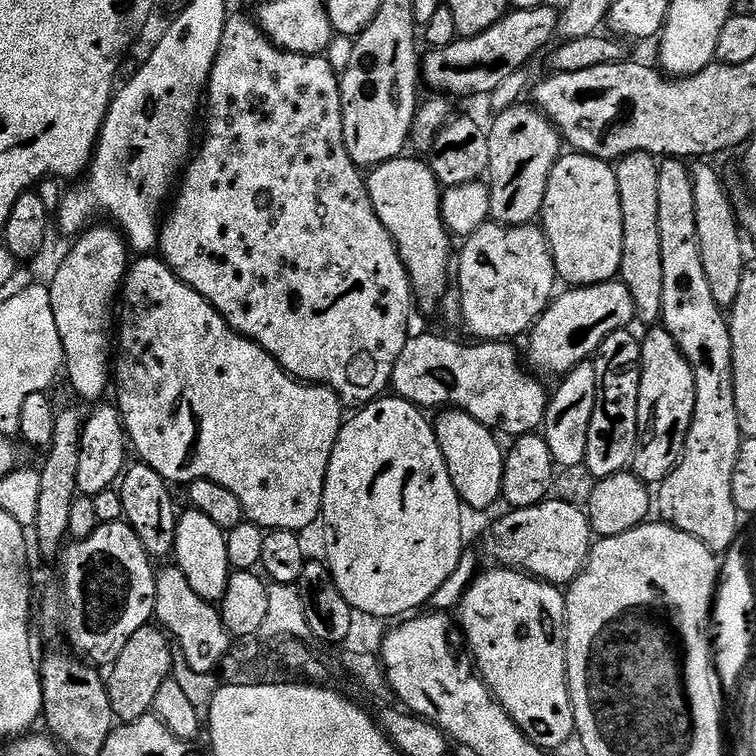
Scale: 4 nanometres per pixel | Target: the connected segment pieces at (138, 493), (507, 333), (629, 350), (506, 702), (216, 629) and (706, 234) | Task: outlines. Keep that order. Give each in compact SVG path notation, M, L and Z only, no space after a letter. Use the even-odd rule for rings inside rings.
M136 462L120 476L118 491L122 498L124 520L138 534L142 546L147 550L153 561L164 562L176 551L176 522L178 507L172 501L173 489L167 480L163 480L149 464Z
M489 222L482 225L472 236L467 237L463 241L463 244L464 249L461 252L459 249L458 252L458 264L460 260L460 316L464 319L465 326L476 335L473 337L480 342L508 342L513 339L511 336L522 335L521 337L523 337L531 329L532 325L539 320L540 315L547 310L548 305L554 299L554 293L557 291L556 284L558 285L558 277L556 267L554 266L554 258L552 257L552 251L548 245L548 239L543 227L531 223L524 224L520 228L506 228L503 224Z
M631 331L615 332L605 338L596 351L596 401L590 418L590 430L586 434L584 465L597 480L604 480L625 471L632 463L638 438L638 390L640 389L640 340L631 336Z
M492 566L489 572L481 571L472 585L464 589L458 609L475 671L488 685L496 703L504 707L508 717L528 735L530 742L545 750L562 747L568 739L573 739L576 730L568 689L564 598L565 593L555 584L545 584L535 576L511 568Z
M175 566L161 567L156 574L154 586L154 616L159 627L174 641L182 663L198 674L215 673L220 661L229 655L230 633L220 618L220 609L215 603L203 600L194 594L186 574ZM180 647L180 648L179 648Z
M700 162L692 168L692 181L694 182L694 222L698 222L698 250L702 254L702 270L706 270L706 282L710 282L710 294L714 296L714 302L719 304L721 309L731 309L732 304L738 298L738 289L742 287L742 274L746 263L744 256L745 237L738 223L738 214L723 184L720 176L711 168L711 163Z

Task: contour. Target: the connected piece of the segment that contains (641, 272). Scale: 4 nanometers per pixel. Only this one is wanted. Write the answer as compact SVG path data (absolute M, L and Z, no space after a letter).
M649 152L621 156L615 165L618 198L622 202L622 266L618 277L634 298L636 320L652 326L662 317L662 237L658 234L657 157Z

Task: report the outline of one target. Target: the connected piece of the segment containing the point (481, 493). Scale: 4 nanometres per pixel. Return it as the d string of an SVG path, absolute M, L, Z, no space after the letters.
M444 410L435 417L434 427L442 458L450 470L454 490L461 501L472 508L488 508L495 500L501 499L505 449L500 449L497 433L470 414L459 410Z

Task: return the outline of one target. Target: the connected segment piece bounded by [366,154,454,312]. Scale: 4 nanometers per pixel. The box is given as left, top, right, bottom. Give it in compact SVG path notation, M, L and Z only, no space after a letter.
M405 154L398 160L371 169L366 183L374 210L390 238L394 238L398 254L412 280L412 295L419 311L421 308L424 312L432 312L448 288L448 263L454 260L454 240L442 222L442 185L423 159L411 160L410 156Z

